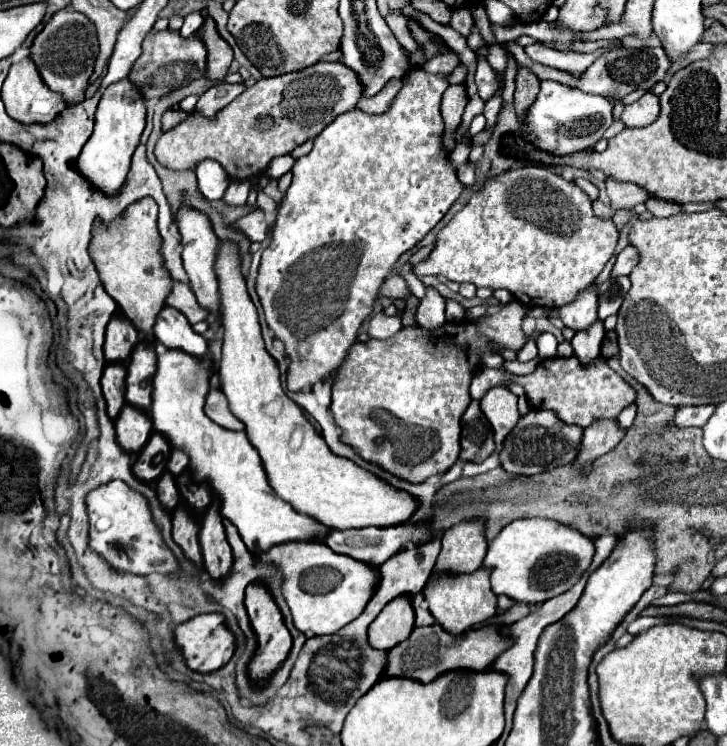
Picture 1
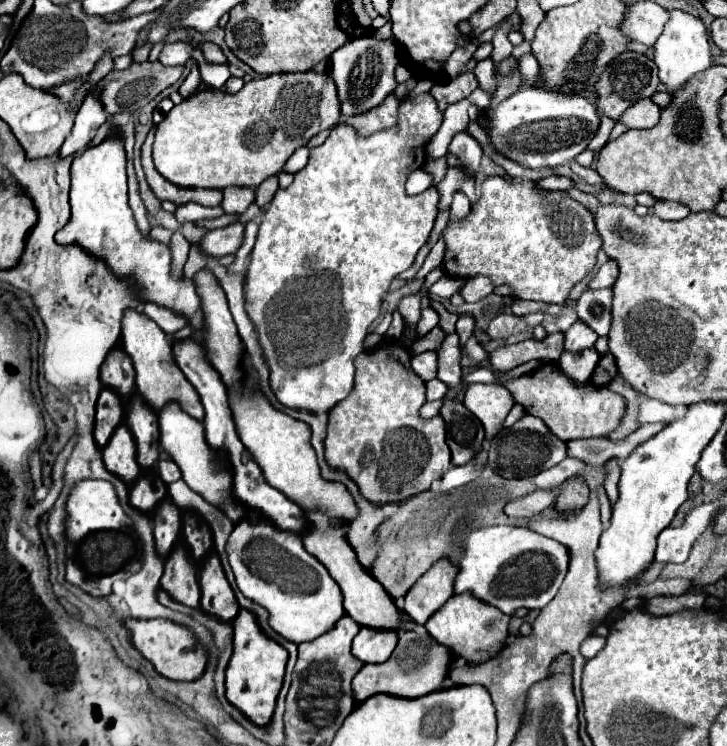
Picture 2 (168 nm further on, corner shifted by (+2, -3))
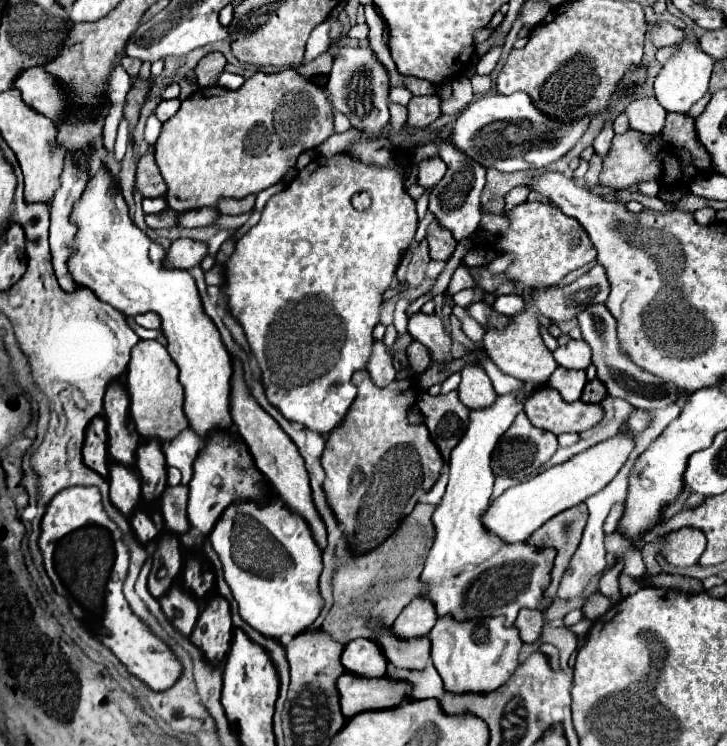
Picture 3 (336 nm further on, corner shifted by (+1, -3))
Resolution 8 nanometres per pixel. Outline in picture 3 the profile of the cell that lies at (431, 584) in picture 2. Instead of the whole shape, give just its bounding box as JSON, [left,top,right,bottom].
[393,596,437,638]

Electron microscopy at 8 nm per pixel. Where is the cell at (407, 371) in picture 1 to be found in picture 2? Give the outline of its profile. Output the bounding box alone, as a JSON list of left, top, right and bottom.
[324,342,450,506]

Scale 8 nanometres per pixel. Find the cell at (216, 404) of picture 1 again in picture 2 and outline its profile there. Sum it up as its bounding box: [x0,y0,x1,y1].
[122,310,204,420]

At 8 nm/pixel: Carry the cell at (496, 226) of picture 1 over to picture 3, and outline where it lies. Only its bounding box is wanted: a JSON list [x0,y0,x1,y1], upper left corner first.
[473,202,597,290]

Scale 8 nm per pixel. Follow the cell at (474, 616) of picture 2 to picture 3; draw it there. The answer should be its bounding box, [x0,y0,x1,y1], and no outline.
[429,616,519,692]

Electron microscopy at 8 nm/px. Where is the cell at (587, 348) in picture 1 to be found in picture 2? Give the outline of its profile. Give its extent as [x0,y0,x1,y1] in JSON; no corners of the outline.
[558,350,598,384]

